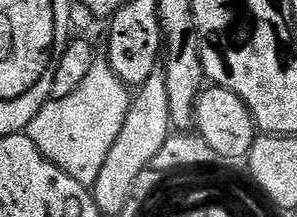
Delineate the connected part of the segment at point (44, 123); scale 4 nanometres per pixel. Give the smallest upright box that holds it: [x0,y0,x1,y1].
[26,59,132,186]

